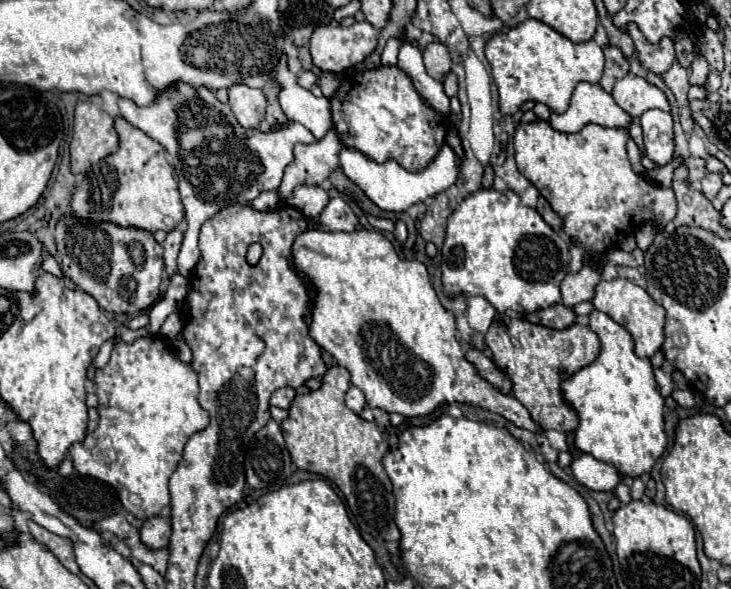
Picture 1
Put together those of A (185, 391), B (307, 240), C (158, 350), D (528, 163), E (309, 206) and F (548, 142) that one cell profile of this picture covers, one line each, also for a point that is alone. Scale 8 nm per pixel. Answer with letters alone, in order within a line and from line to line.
A C
B
D F
E

